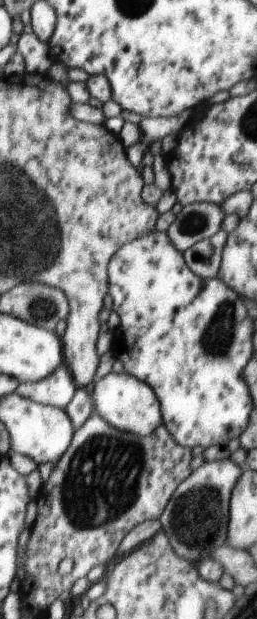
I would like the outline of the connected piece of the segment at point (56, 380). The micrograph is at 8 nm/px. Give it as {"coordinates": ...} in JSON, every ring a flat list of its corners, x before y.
{"coordinates":[[64,364,53,372,53,375,45,377,42,381,21,384,16,392,37,403,52,404,67,409,78,391,72,370]]}

